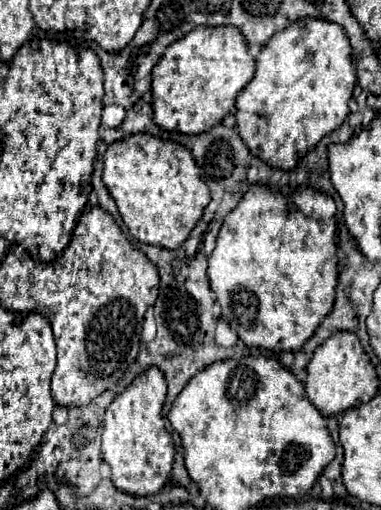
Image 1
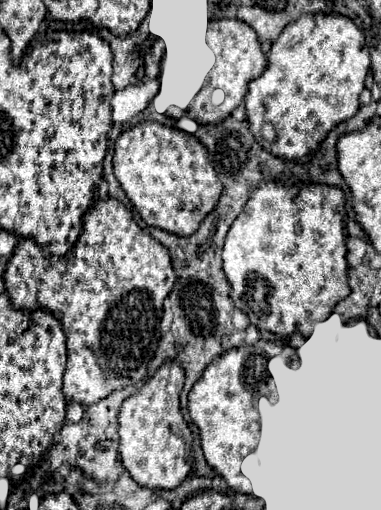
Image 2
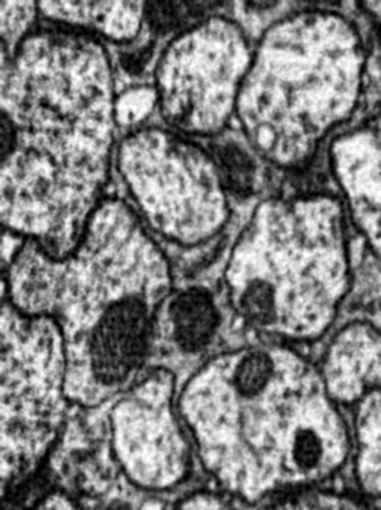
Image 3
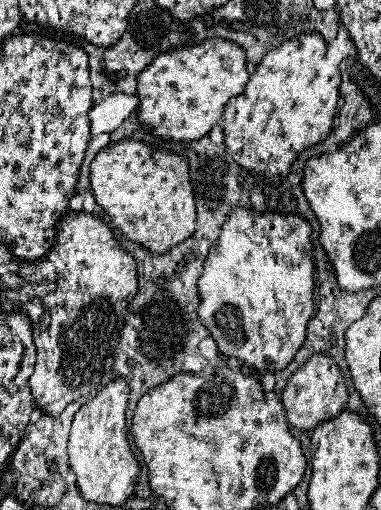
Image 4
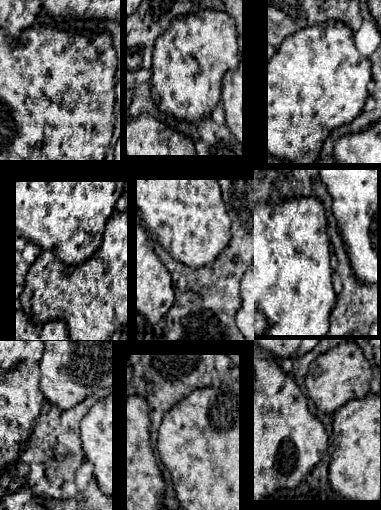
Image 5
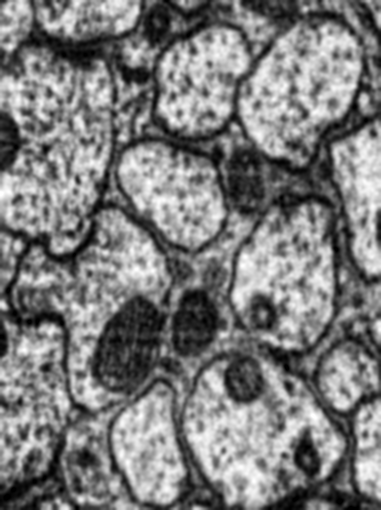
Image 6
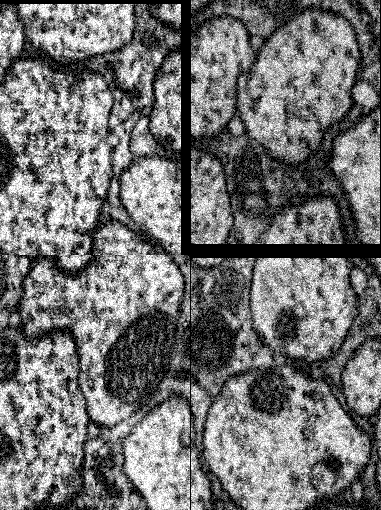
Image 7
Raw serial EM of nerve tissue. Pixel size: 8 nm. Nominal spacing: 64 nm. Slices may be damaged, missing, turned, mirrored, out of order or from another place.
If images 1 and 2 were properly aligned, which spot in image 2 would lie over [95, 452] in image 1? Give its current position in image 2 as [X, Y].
[114, 446]

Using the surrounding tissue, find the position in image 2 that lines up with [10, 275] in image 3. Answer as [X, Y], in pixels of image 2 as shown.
[7, 274]

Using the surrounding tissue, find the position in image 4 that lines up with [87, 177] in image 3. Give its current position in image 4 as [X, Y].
[54, 191]

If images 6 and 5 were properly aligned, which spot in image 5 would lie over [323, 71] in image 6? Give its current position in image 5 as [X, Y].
[331, 79]

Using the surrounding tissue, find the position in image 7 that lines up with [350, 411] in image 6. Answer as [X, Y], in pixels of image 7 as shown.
[373, 410]

